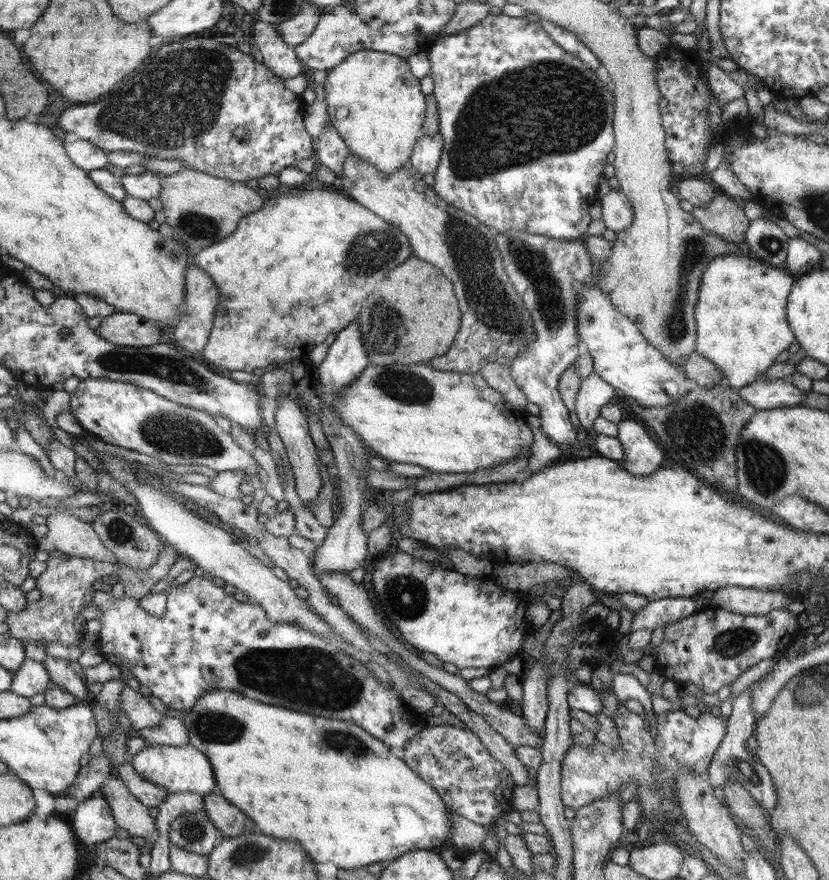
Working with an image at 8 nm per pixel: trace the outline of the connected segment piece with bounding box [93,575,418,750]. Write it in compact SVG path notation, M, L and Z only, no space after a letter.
M207 575L194 576L184 584L172 586L167 594L166 614L162 618L140 608L137 599L131 596L124 595L114 601L108 587L96 591L93 597L102 623L100 636L95 640L105 660L129 668L138 683L147 686L152 695L169 708L189 711L198 703L199 696L207 692L234 691L264 701L264 704L280 704L298 712L358 724L398 750L418 735L418 714L410 714L402 708L398 692L392 690L394 685L380 684L366 664L360 664L330 640L300 628L299 624L272 621L263 606L238 602L234 594L228 596L220 586L210 582Z

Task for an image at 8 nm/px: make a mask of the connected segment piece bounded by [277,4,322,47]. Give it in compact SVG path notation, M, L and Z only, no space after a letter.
M307 4L300 13L286 21L278 23L277 28L283 39L290 45L302 44L317 27L322 14L322 8L314 4Z

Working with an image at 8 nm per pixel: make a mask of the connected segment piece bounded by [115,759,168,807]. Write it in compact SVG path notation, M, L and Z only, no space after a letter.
M131 759L116 767L115 774L121 777L130 791L148 807L158 807L167 797L168 792L163 786L156 786L137 774L131 765Z

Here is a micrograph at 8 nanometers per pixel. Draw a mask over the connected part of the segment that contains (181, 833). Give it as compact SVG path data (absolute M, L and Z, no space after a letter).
M204 811L177 817L172 821L168 834L171 845L206 857L211 855L225 838Z

